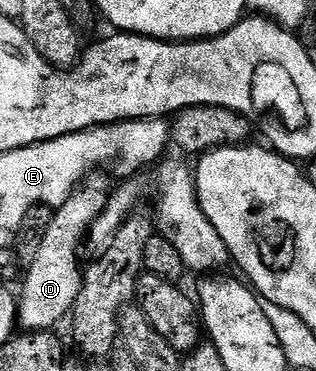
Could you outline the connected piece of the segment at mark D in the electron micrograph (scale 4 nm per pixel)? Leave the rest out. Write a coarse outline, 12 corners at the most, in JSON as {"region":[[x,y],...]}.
{"region":[[89,174],[53,213],[18,286],[21,331],[71,315],[80,245],[108,203]]}

